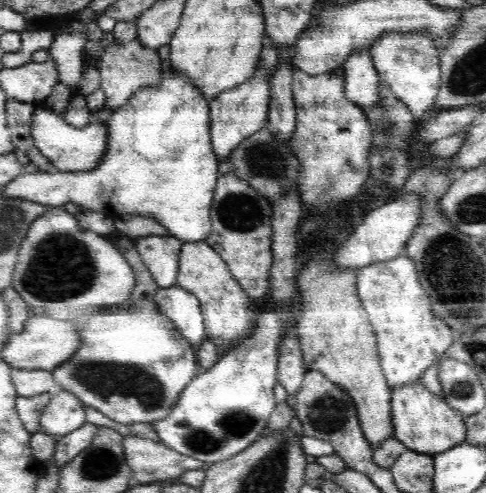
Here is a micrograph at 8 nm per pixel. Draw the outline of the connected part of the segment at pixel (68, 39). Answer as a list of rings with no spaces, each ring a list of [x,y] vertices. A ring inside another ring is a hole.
[[[62,33],[54,35],[49,53],[56,61],[58,69],[58,83],[74,86],[84,72],[84,46],[88,44],[86,33]]]

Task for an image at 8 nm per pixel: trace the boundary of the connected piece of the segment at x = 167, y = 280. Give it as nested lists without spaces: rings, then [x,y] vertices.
[[[146,235],[135,242],[140,258],[149,268],[158,288],[168,288],[177,282],[179,256],[184,243],[175,236]]]

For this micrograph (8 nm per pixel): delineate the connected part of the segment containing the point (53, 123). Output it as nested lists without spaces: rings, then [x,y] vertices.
[[[41,106],[33,112],[31,135],[39,151],[54,164],[58,171],[88,172],[98,168],[102,156],[106,154],[106,146],[108,146],[108,127],[106,126],[106,121],[92,119],[86,126],[76,128],[52,109]]]

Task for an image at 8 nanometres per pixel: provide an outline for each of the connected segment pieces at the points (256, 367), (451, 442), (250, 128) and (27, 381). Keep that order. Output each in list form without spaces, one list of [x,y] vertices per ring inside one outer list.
[[[272,304],[258,315],[256,328],[234,349],[220,357],[214,366],[199,372],[180,394],[164,420],[153,421],[160,442],[209,465],[236,456],[256,441],[268,426],[276,399],[278,350],[287,328],[287,316]]]
[[[419,380],[398,388],[390,388],[390,392],[394,436],[402,441],[407,449],[434,456],[465,442],[466,416],[452,408],[442,396],[432,394]]]
[[[266,37],[261,48],[261,55],[257,62],[257,69],[251,79],[220,93],[210,100],[210,139],[212,139],[212,149],[216,153],[218,164],[225,159],[230,152],[244,140],[251,137],[254,132],[264,128],[268,122],[268,104],[270,104],[270,80],[278,68],[280,62],[292,63],[294,56],[294,45],[280,47]]]
[[[13,369],[11,379],[18,396],[36,396],[57,388],[52,371]]]

